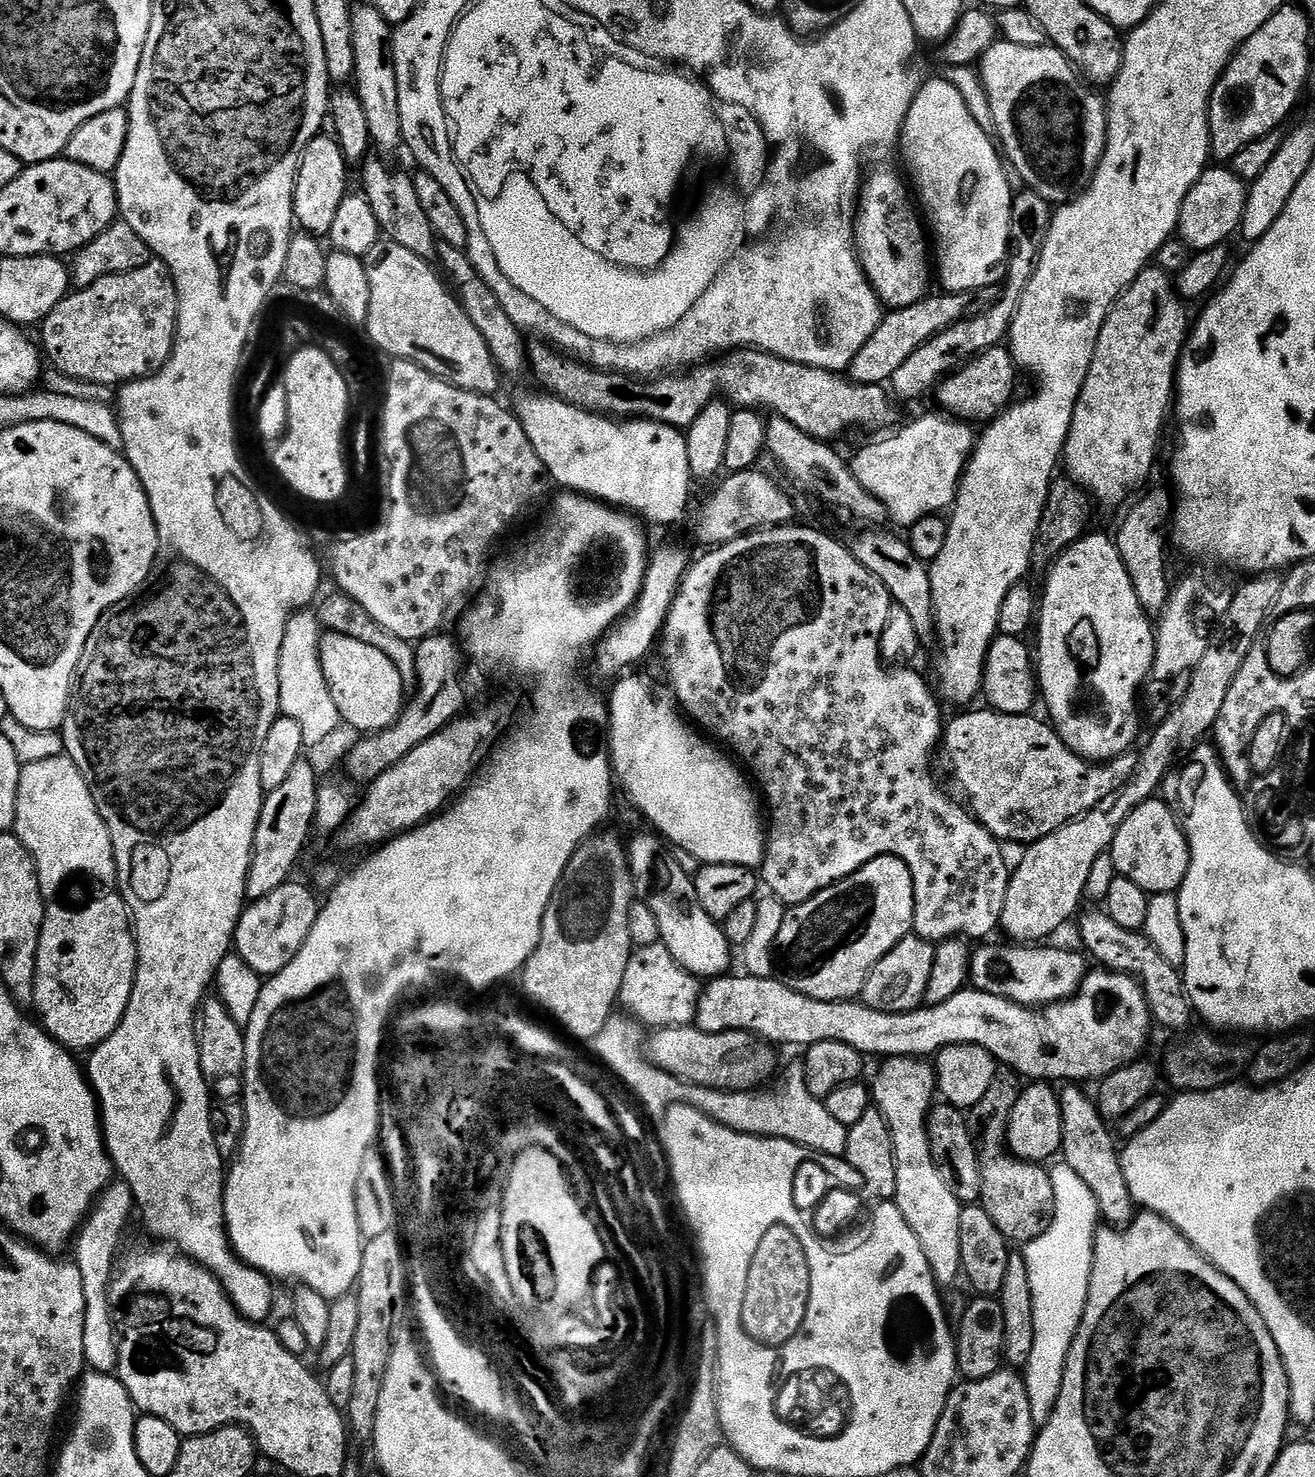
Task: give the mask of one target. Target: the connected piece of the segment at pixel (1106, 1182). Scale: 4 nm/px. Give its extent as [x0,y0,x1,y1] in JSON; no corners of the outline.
[1058,1086,1138,1230]

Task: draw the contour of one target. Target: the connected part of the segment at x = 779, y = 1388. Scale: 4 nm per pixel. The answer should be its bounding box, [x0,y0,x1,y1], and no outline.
[772,1364,848,1444]

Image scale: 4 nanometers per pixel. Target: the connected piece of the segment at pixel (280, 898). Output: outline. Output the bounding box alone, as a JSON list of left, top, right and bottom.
[234,882,321,978]

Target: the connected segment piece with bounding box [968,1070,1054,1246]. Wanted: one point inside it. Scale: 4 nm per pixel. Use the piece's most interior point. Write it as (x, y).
(1018, 1194)

